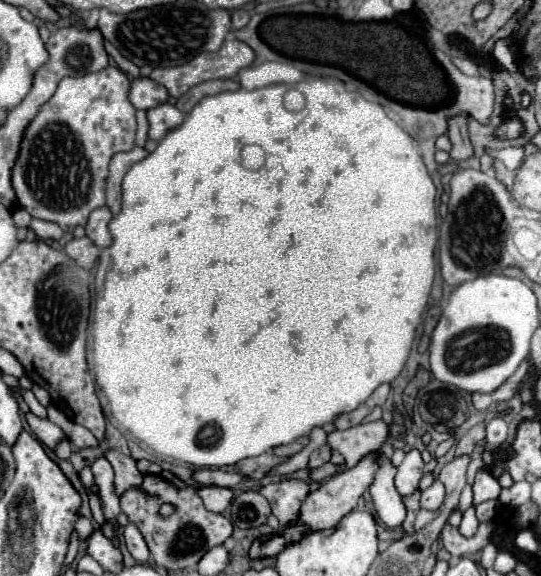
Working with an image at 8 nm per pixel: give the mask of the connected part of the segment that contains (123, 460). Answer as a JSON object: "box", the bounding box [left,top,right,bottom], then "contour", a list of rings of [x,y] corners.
{"box":[104,449,144,495],"contour":[[[112,449],[104,455],[112,467],[114,467],[114,491],[116,495],[122,495],[128,489],[142,489],[142,481],[144,481],[144,473],[138,471],[138,467],[134,465],[134,459],[128,455],[122,455],[120,451]]]}

